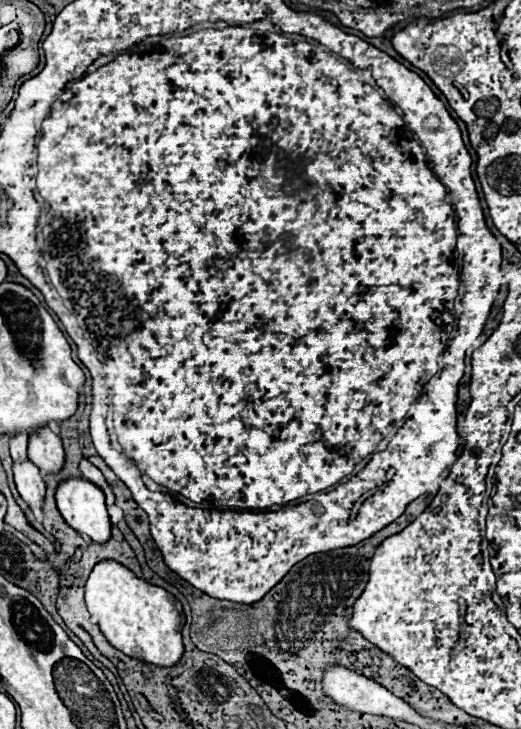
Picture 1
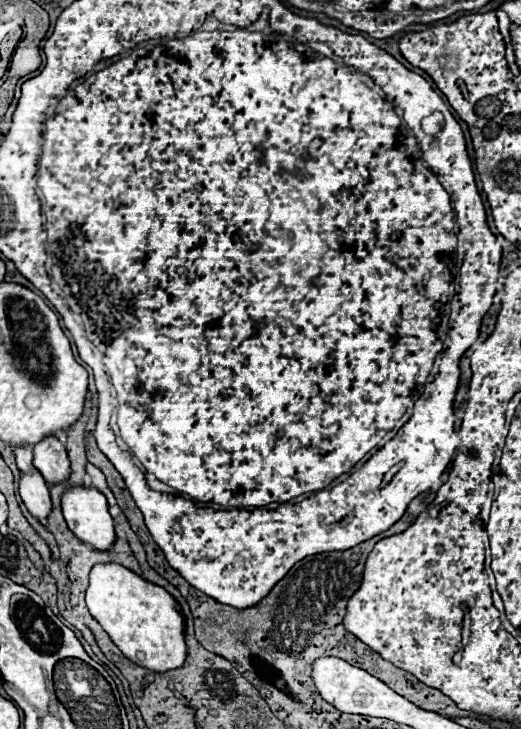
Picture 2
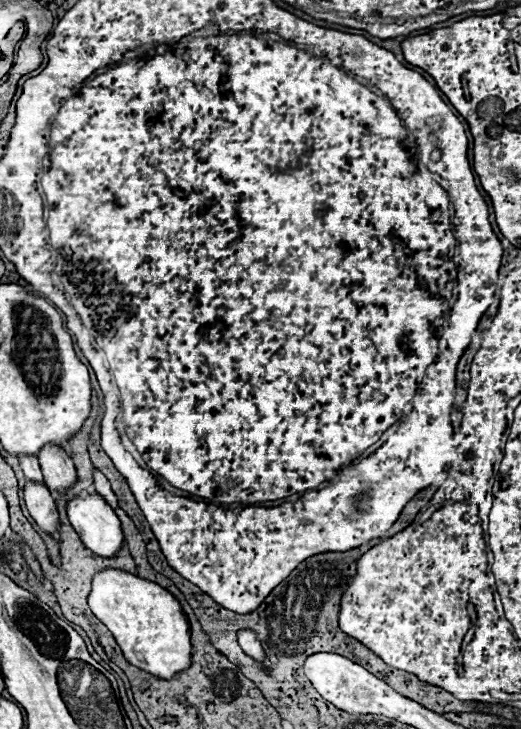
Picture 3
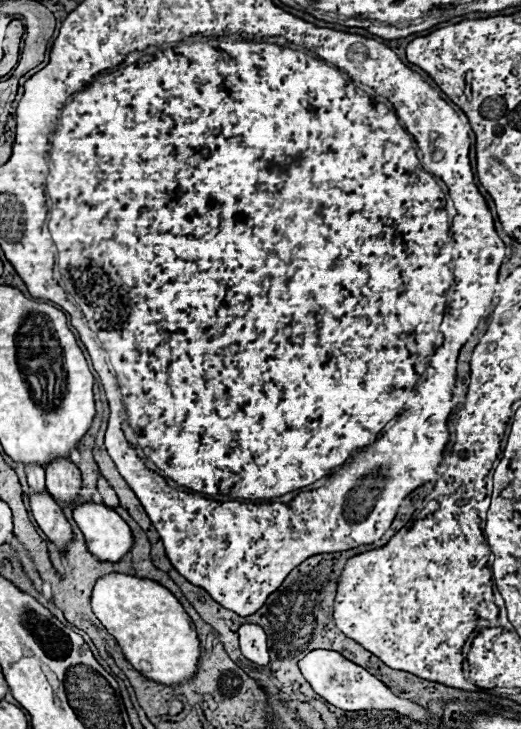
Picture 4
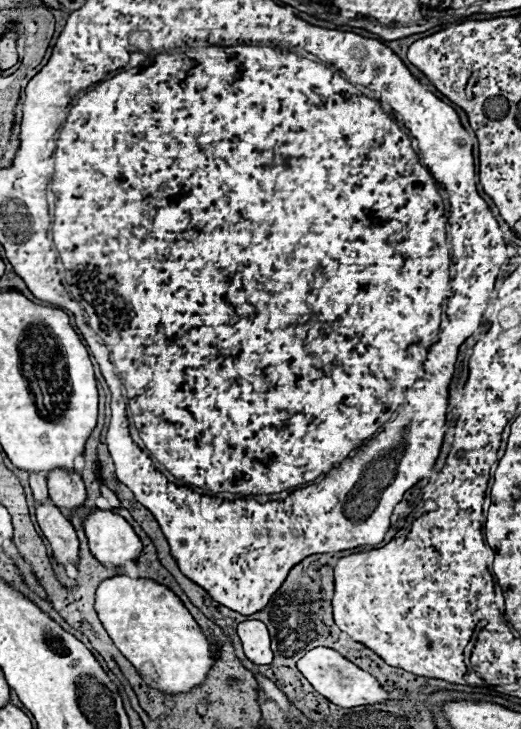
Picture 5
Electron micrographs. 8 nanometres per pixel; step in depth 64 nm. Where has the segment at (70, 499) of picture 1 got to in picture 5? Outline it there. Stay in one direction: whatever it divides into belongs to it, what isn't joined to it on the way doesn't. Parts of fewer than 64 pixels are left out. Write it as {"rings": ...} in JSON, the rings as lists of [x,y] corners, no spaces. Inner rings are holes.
{"rings":[[[94,510],[84,516],[82,524],[90,542],[90,552],[104,566],[122,568],[126,562],[134,562],[140,556],[142,542],[122,516]]]}

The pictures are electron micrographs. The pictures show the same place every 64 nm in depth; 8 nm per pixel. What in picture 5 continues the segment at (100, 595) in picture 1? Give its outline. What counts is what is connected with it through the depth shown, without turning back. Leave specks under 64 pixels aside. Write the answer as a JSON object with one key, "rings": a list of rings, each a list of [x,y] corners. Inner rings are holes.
{"rings":[[[108,578],[96,590],[96,612],[116,648],[132,662],[148,686],[166,694],[188,694],[206,682],[216,650],[170,588],[146,578]]]}

